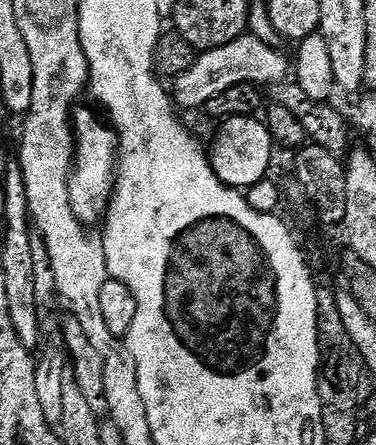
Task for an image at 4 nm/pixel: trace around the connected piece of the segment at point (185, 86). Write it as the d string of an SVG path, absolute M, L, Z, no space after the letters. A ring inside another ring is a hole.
M245 32L238 40L230 40L222 48L203 51L197 57L196 63L186 72L182 72L174 79L174 102L181 111L196 110L207 107L218 92L226 92L226 88L234 88L238 84L251 82L261 88L267 87L273 82L282 82L289 77L290 62L279 54L276 46L268 46L262 40L258 40L251 32Z

